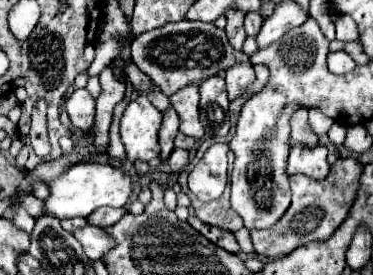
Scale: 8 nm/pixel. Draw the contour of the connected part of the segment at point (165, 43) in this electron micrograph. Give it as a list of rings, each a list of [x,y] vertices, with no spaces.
[[[189,19],[167,23],[165,27],[137,35],[131,43],[131,59],[153,81],[153,85],[161,87],[167,97],[177,93],[181,87],[203,83],[205,79],[217,75],[221,69],[231,67],[233,63],[249,61],[243,51],[231,47],[223,29],[217,29],[213,23]]]

